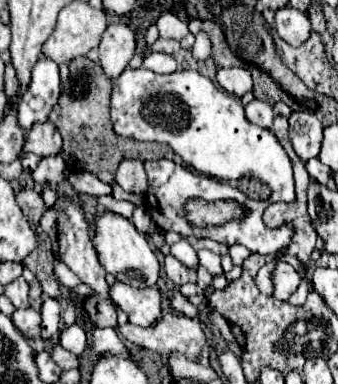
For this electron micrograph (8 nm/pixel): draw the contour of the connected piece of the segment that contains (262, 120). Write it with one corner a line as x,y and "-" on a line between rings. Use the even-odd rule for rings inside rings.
253,99
249,105
245,105
245,113
247,113
247,119
263,129
271,129
273,125
273,107
267,103
267,101
259,101
259,99

